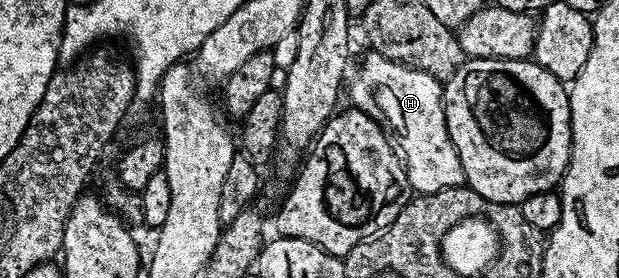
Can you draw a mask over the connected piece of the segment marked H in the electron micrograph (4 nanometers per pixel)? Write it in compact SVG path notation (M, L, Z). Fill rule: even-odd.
M368 53L360 72L354 75L346 87L346 95L352 98L351 106L358 111L368 111L368 98L372 95L377 109L384 114L383 122L389 128L392 126L400 131L398 147L402 152L404 170L408 172L409 188L421 195L429 195L461 186L464 183L464 170L458 149L454 149L454 141L450 141L450 133L446 129L441 80L375 53Z

